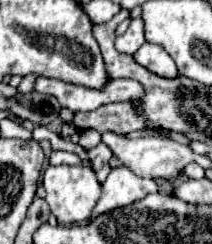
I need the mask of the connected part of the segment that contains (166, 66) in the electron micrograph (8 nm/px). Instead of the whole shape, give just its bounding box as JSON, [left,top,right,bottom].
[134,42,178,78]

